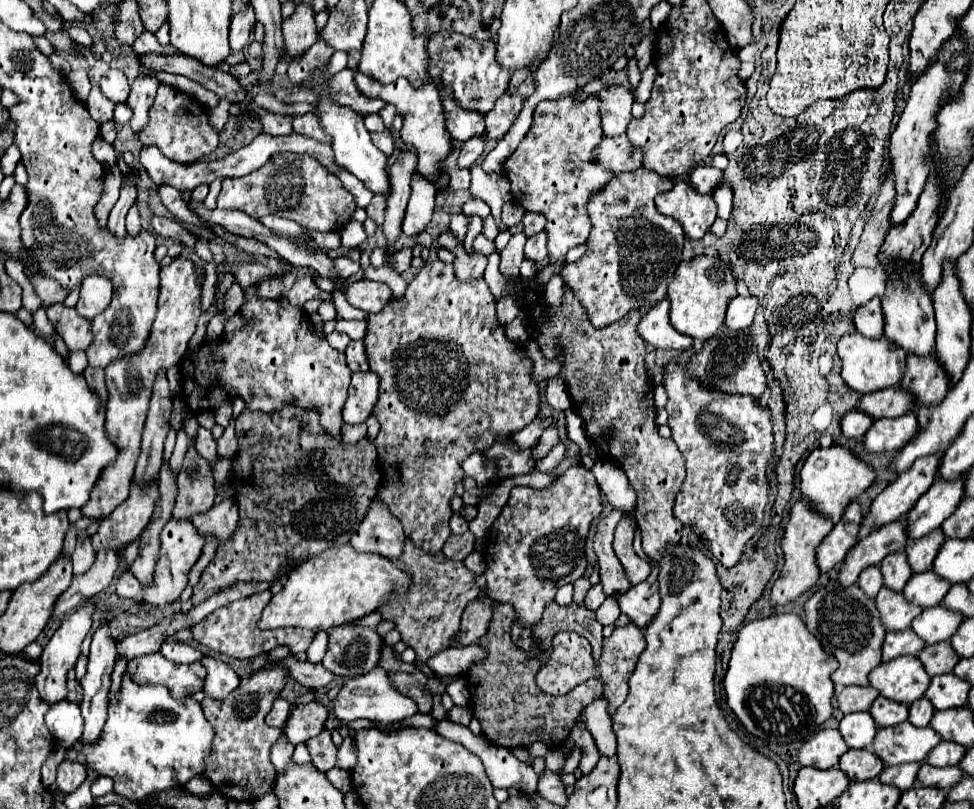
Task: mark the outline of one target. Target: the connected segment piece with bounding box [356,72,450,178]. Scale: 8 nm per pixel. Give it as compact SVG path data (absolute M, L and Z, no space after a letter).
M356 72L356 86L367 97L382 98L384 102L394 104L398 108L398 112L404 118L404 128L400 130L400 140L412 142L418 150L416 170L426 178L430 178L432 174L438 174L442 170L440 160L450 152L450 134L446 130L446 124L444 124L444 110L442 110L438 90L434 88L434 84L424 82L420 88L416 88L416 86L412 86L412 82L408 82L408 78L398 78L396 82L382 86L369 76Z

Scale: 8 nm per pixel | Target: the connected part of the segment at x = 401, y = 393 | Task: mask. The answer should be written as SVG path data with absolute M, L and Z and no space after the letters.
M442 260L428 262L408 284L408 290L402 298L390 298L390 302L384 306L384 310L376 314L368 314L366 318L366 336L364 342L384 342L384 344L366 344L366 358L370 364L370 370L380 376L380 398L372 410L376 420L380 422L380 434L376 438L376 448L378 448L378 464L382 468L382 484L378 488L378 500L388 506L388 510L402 522L402 528L406 536L426 550L428 554L436 554L444 548L448 536L450 536L450 518L452 518L452 508L450 500L456 496L456 486L464 480L464 470L462 462L474 454L474 452L484 452L488 450L498 436L510 436L512 432L520 432L526 424L530 424L536 414L538 414L538 384L532 380L532 362L524 356L522 348L518 344L510 342L504 334L504 326L500 326L496 318L496 298L488 290L488 284L484 280L464 284L454 276L452 264L446 264Z

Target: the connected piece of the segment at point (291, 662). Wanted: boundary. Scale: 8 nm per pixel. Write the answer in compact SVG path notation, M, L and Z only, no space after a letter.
M294 656L286 658L284 662L280 662L282 666L286 666L292 672L292 678L298 680L302 686L306 688L314 688L320 690L324 686L328 686L334 680L334 674L330 670L326 670L322 664L310 664L310 662L298 662Z

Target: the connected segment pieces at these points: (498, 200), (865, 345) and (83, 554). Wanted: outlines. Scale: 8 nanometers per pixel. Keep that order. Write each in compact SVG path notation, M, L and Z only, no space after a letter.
M472 166L472 184L470 184L470 192L472 196L478 196L482 200L488 202L488 206L492 208L492 216L496 218L496 224L500 230L504 230L506 226L500 222L500 212L502 212L502 204L512 200L510 194L510 180L504 172L492 172L492 174L484 174L480 172L480 166Z
M860 334L842 336L838 340L838 356L842 360L844 382L860 394L878 392L878 390L896 386L902 378L902 370L904 370L904 364L906 364L906 352L892 346L886 338L868 340L868 338L860 338Z
M82 530L78 532L78 544L76 544L76 550L72 554L72 566L74 566L74 576L80 576L84 574L92 564L94 564L94 550L92 550L92 544L90 544L90 538L88 534Z

